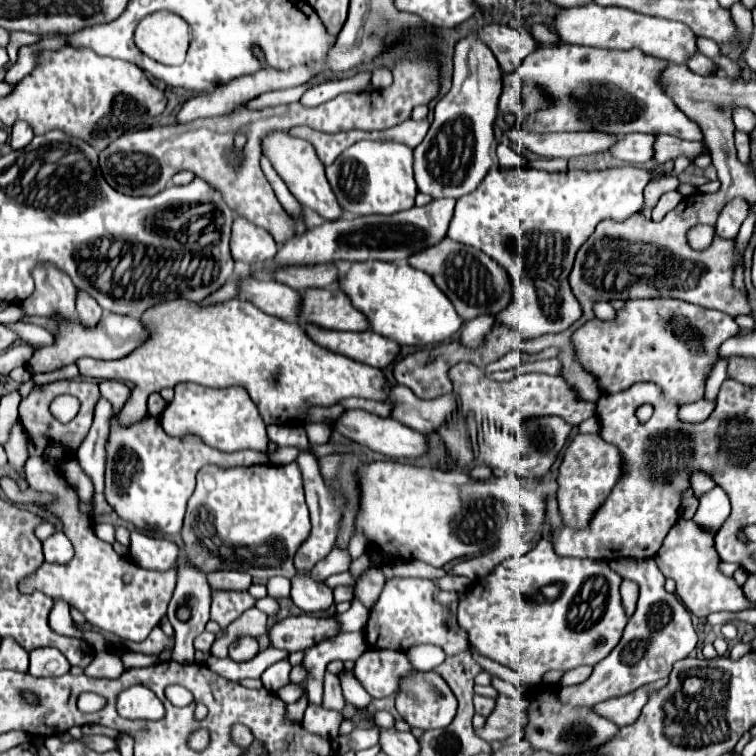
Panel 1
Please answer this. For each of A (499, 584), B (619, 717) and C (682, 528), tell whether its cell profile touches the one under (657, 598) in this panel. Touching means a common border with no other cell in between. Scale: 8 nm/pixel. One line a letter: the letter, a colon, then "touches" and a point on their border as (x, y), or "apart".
A: touches (616, 643)
B: touches (630, 692)
C: touches (683, 603)

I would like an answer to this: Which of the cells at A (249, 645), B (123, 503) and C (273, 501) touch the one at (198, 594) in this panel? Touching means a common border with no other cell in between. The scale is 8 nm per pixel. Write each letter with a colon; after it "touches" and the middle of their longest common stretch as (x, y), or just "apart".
A: apart
B: apart
C: touches (195, 564)

